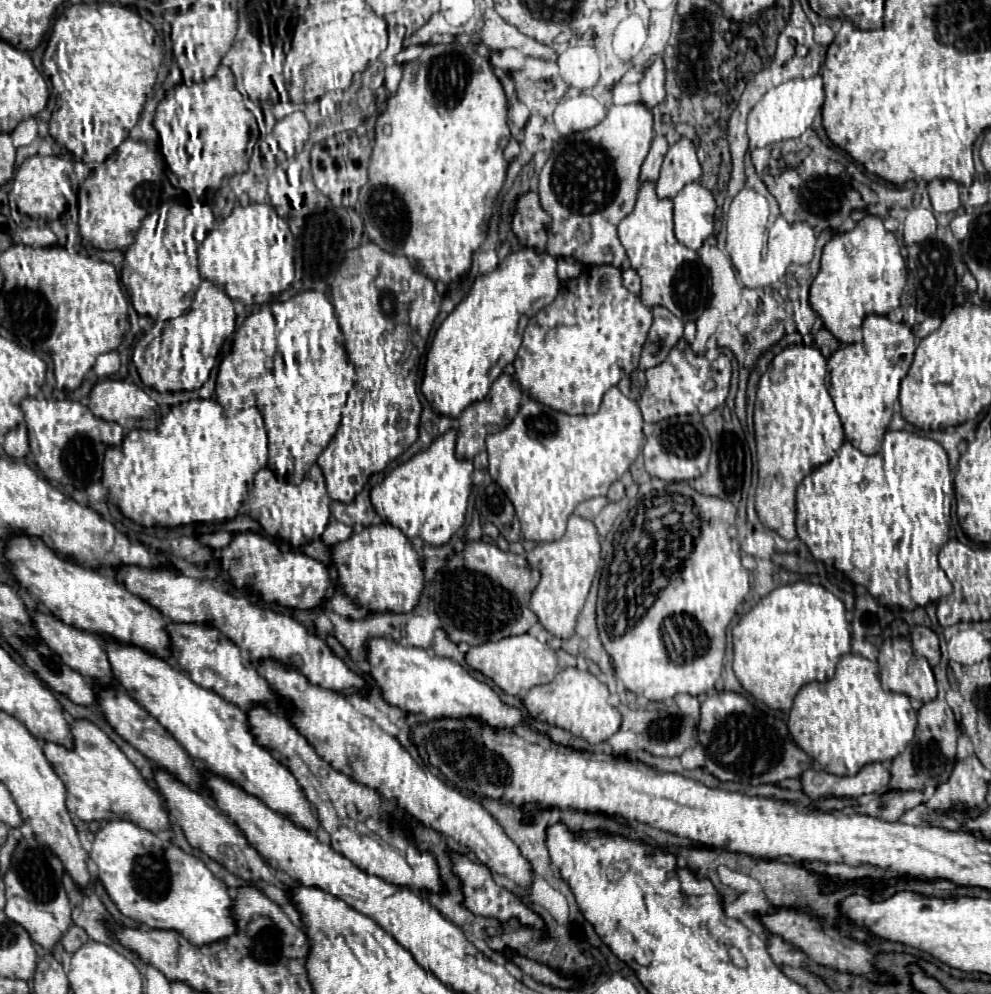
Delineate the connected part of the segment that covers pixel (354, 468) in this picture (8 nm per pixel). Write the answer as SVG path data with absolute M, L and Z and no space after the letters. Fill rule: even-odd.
M364 242L346 252L330 294L346 340L348 360L354 364L354 386L336 438L320 454L318 466L324 472L330 498L348 504L370 476L384 471L388 462L398 458L418 438L422 404L416 392L416 372L420 356L412 342L412 328L420 328L420 346L426 346L424 336L428 338L432 330L442 298L434 282L420 274L404 256L392 256L374 242ZM406 360L414 362L412 370L406 370Z

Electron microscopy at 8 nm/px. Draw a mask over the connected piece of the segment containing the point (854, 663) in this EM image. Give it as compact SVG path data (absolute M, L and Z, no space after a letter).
M846 654L840 658L836 674L826 682L810 682L800 688L794 698L794 706L788 718L788 730L794 742L820 764L824 772L836 776L854 776L862 766L872 762L886 762L906 749L906 744L914 738L916 730L916 710L910 706L910 698L886 692L880 686L880 668L876 662L860 654Z

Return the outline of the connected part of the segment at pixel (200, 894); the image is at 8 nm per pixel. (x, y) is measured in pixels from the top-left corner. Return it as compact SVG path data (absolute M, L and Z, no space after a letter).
M114 820L104 824L104 828L98 830L90 858L98 866L98 878L104 884L108 896L116 902L118 910L136 920L138 924L146 924L150 928L166 928L166 930L176 930L180 932L186 940L202 946L202 944L212 944L220 938L226 938L234 934L236 922L230 914L232 908L232 898L226 892L226 884L218 880L202 860L182 852L176 844L170 840L162 840L156 834L128 822L128 820Z

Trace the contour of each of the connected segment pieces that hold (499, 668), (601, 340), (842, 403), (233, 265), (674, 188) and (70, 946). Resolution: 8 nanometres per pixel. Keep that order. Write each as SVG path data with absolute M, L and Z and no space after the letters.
M530 634L508 636L498 642L486 642L480 646L472 646L466 652L466 664L470 668L482 672L484 676L488 676L496 686L502 688L504 694L512 694L512 696L520 696L534 686L548 684L558 670L556 652L550 650L546 644L538 642Z
M586 266L586 268L582 268L582 274L578 278L568 280L568 282L562 282L560 292L558 292L556 300L550 306L542 308L536 316L530 318L530 322L526 326L526 332L524 332L522 346L520 346L520 350L516 354L516 360L514 360L514 374L512 374L512 378L520 386L520 390L528 392L532 400L538 400L540 404L546 404L548 408L554 408L554 410L566 412L566 414L594 414L600 408L600 402L602 402L604 392L608 388L616 386L624 376L628 376L632 370L638 368L638 358L640 358L640 352L642 352L646 334L650 330L650 324L652 324L652 312L650 312L650 308L646 308L636 294L628 292L622 286L622 276L620 276L620 270L618 268L614 268L614 266Z
M866 316L864 342L840 346L828 360L830 396L842 420L844 436L862 454L880 452L882 438L890 426L894 402L902 378L908 374L916 350L912 330L902 322L890 322L886 316Z
M238 204L232 214L198 246L198 268L204 280L226 286L232 300L240 300L242 304L270 302L274 296L284 292L294 280L294 240L288 222L280 218L270 204Z
M680 138L664 156L660 178L656 182L658 198L674 198L686 184L698 182L702 174L696 148L688 138Z
M72 924L72 926L66 930L66 934L62 936L60 942L62 942L62 946L66 948L66 952L72 954L72 952L76 952L80 946L84 946L88 940L90 940L88 934L86 934L80 926L74 926L74 924Z

